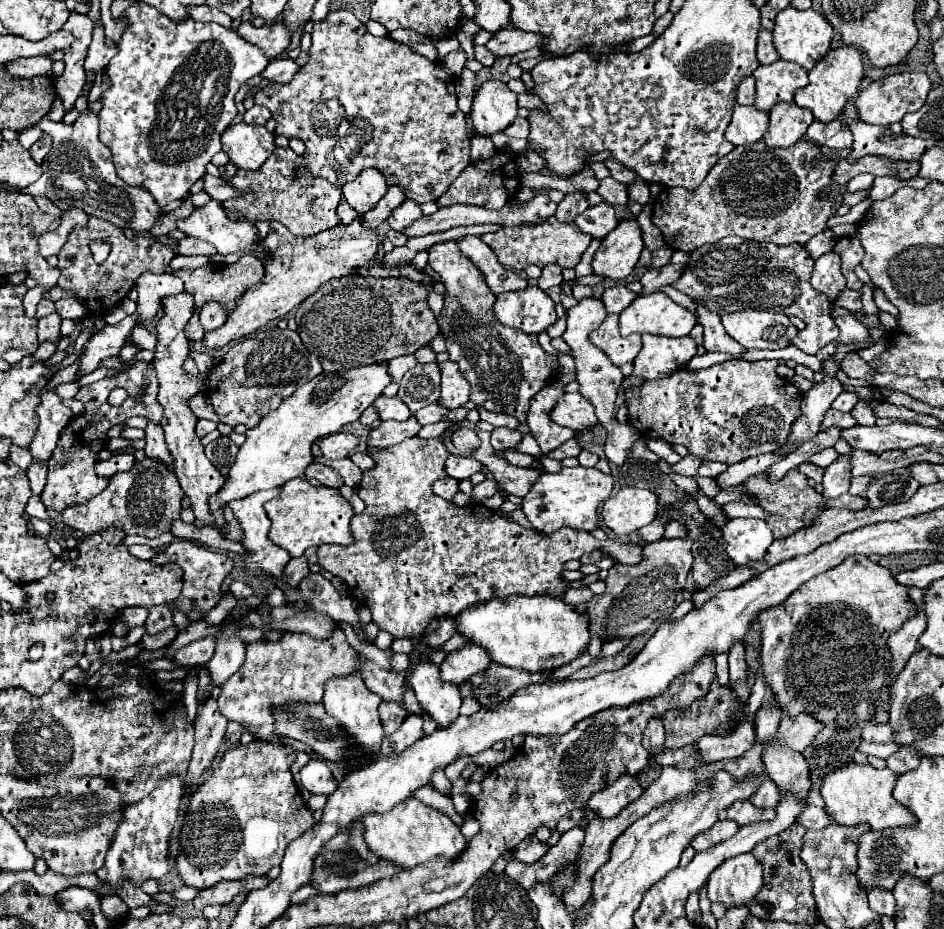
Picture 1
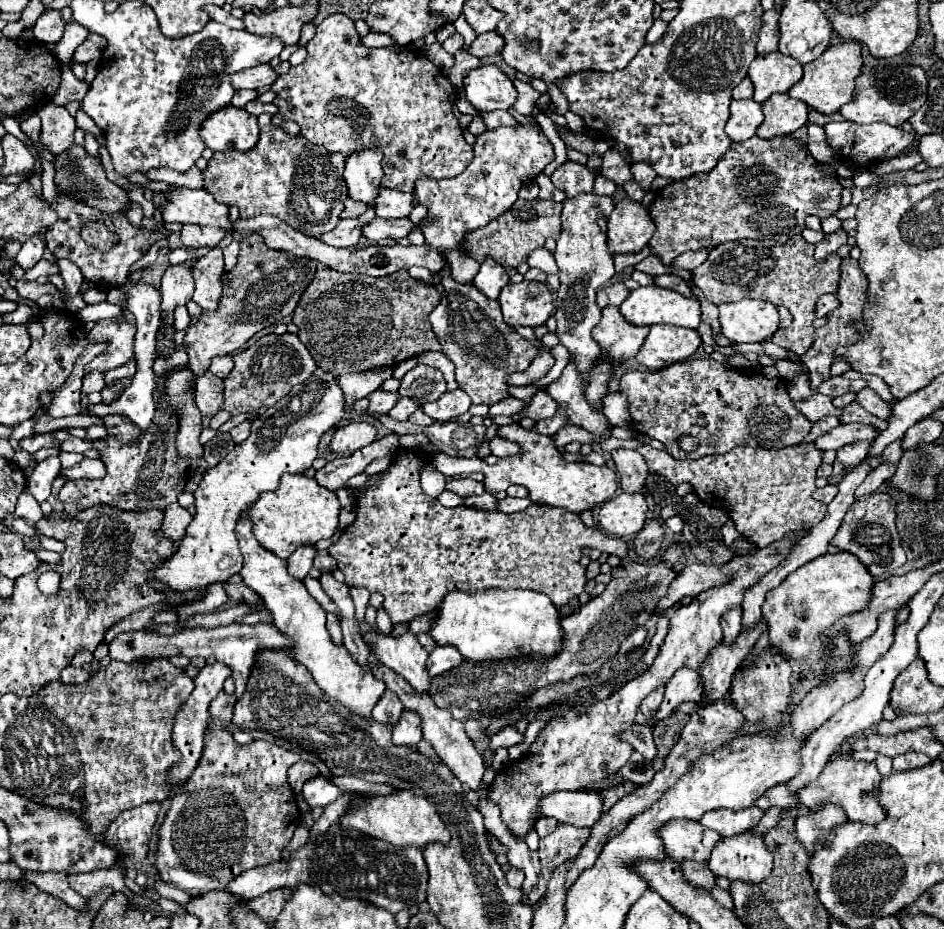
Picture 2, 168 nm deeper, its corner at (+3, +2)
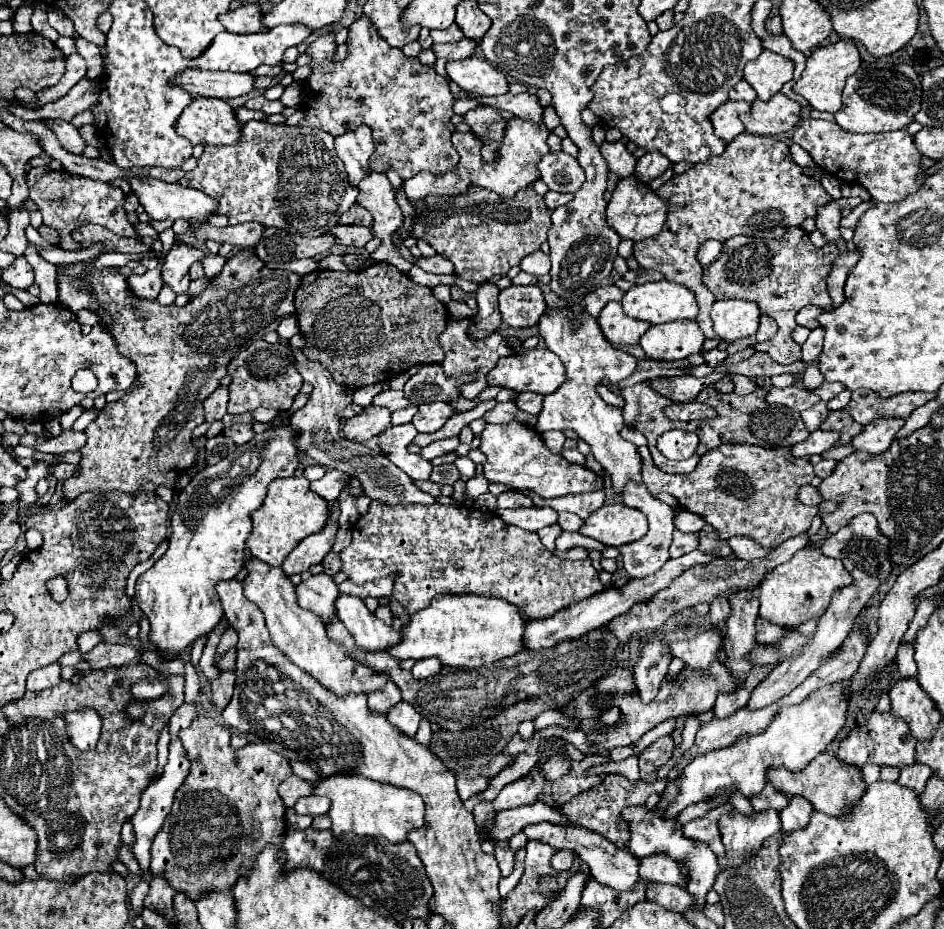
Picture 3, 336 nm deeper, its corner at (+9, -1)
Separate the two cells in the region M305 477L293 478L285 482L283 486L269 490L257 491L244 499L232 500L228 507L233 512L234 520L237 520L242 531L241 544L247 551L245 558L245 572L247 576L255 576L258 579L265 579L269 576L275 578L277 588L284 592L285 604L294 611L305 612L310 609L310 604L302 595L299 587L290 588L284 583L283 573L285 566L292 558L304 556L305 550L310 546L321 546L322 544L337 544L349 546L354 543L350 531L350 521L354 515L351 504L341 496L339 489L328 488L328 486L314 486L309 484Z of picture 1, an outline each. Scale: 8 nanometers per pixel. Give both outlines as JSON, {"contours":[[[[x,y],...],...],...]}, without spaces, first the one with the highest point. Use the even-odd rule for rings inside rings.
{"contours":[[[[305,477],[293,478],[280,486],[279,496],[263,504],[272,523],[268,532],[269,540],[289,552],[292,558],[304,556],[305,550],[310,546],[318,547],[322,544],[349,546],[354,543],[350,531],[350,521],[354,515],[351,504],[341,496],[339,489],[309,483]]],[[[280,487],[272,488],[269,490],[257,491],[254,494],[247,496],[244,499],[232,500],[229,502],[228,507],[233,512],[234,520],[237,520],[242,531],[241,544],[243,548],[247,551],[245,558],[245,572],[247,576],[255,576],[258,579],[265,579],[269,576],[275,578],[275,584],[277,588],[280,588],[284,592],[285,604],[288,608],[294,609],[294,611],[305,612],[310,609],[310,604],[302,595],[299,587],[290,588],[284,583],[283,573],[285,566],[292,559],[289,552],[279,548],[269,540],[268,532],[271,528],[271,519],[267,516],[263,504],[268,500],[276,498],[281,493]]]]}

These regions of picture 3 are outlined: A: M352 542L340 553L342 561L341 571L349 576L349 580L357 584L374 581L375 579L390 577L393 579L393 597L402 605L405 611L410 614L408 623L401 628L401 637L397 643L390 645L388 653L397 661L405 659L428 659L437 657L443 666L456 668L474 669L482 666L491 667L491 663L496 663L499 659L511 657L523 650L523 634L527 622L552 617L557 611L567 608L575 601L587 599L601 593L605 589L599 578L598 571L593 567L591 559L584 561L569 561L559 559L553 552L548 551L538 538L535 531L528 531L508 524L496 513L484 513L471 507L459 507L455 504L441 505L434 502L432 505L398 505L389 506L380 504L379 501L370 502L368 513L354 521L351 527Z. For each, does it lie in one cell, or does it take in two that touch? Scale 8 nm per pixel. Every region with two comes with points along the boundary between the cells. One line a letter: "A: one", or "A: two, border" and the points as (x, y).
A: two, border (410, 615), (426, 606), (436, 594), (472, 593), (506, 600), (527, 621)

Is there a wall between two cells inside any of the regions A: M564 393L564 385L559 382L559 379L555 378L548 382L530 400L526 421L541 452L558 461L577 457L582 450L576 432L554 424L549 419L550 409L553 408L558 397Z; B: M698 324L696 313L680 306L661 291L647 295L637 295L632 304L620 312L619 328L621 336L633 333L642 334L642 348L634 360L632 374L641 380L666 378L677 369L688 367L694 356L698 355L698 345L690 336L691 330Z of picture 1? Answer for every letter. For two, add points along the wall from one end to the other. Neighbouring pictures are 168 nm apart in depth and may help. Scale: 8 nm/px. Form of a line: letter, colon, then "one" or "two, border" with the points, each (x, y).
A: two, border (575, 437), (568, 438), (547, 454)
B: two, border (642, 335), (645, 332), (676, 337), (689, 335)

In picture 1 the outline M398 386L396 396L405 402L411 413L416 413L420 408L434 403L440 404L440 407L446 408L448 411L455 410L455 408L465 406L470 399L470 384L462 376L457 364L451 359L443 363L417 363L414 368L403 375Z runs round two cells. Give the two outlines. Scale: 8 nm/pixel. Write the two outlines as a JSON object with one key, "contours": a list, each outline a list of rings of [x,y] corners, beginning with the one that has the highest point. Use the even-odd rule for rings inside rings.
{"contours":[[[[448,359],[438,363],[441,370],[440,395],[437,404],[449,410],[461,408],[469,402],[470,384],[465,380],[455,362]]],[[[417,363],[398,382],[399,389],[396,396],[405,402],[411,413],[416,413],[424,406],[437,403],[440,385],[441,370],[438,363]]]]}

